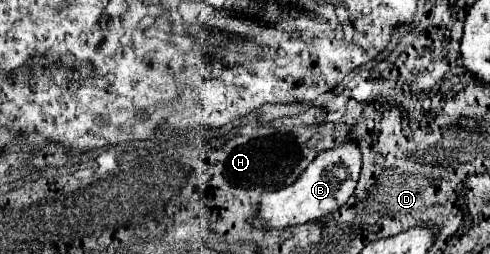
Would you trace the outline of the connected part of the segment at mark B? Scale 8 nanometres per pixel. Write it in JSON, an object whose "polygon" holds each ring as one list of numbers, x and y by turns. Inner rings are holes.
{"polygon":[[344,141,330,151,322,151,292,185,282,187,278,191,268,191,260,197,254,227,260,225,268,231,272,229,282,231,288,227,298,227,316,221,328,213,334,213,354,193,360,167,362,167,362,153,352,141]]}

